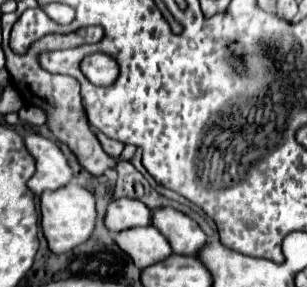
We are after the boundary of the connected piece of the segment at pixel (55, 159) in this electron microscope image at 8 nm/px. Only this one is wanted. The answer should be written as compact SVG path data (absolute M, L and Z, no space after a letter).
M30 134L24 138L24 146L36 162L36 172L28 180L28 188L36 196L40 196L44 190L56 190L72 180L72 170L54 140Z

